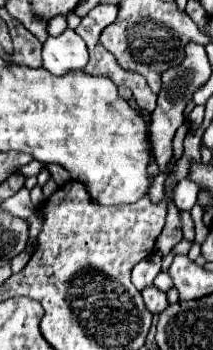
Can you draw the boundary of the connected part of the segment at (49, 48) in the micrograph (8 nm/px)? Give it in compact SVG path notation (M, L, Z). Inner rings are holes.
M65 29L59 37L49 37L43 45L43 67L53 75L85 69L87 63L87 47L73 29Z

